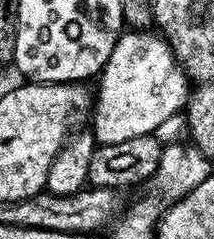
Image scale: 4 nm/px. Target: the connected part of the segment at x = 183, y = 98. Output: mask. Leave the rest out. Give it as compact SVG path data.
M129 29L117 38L111 57L101 70L97 91L95 87L95 106L92 108L93 125L91 132L98 144L115 145L119 141L131 141L131 137L143 137L157 132L159 125L172 115L178 114L188 104L191 83L185 68L177 62L173 51L160 34L149 29Z

